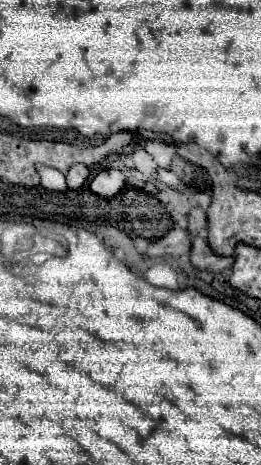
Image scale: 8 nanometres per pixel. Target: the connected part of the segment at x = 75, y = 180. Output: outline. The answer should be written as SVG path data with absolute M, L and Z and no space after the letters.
M73 165L67 173L67 187L69 189L81 189L83 183L89 177L89 169L85 165Z

